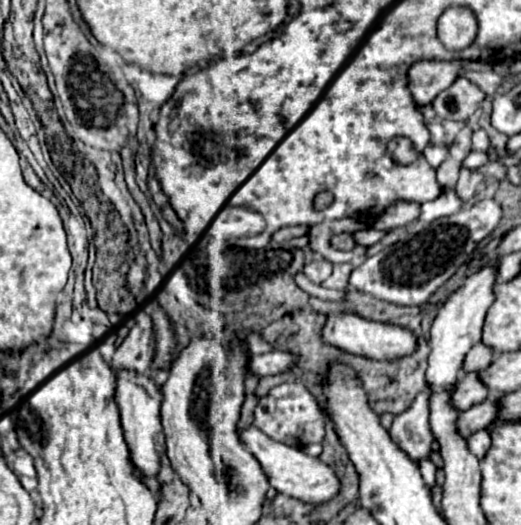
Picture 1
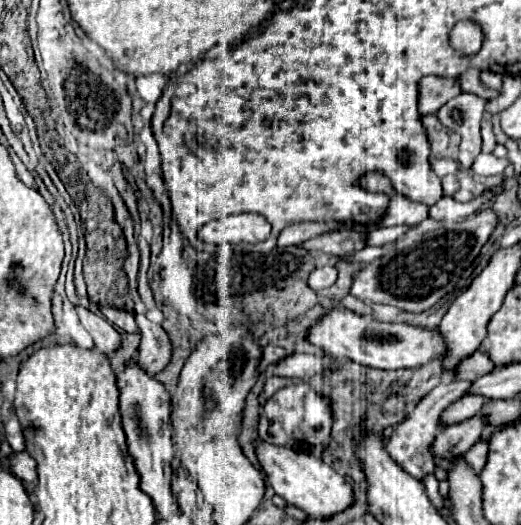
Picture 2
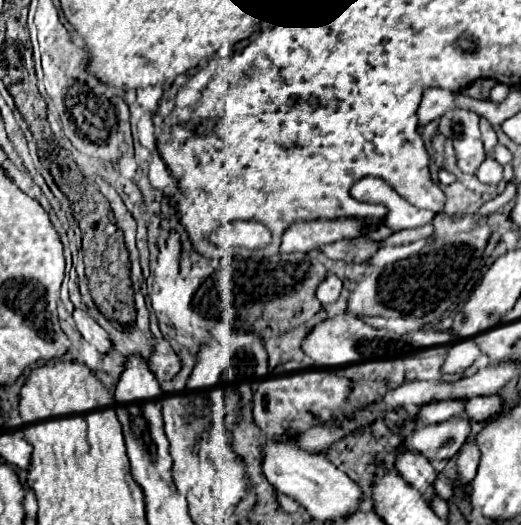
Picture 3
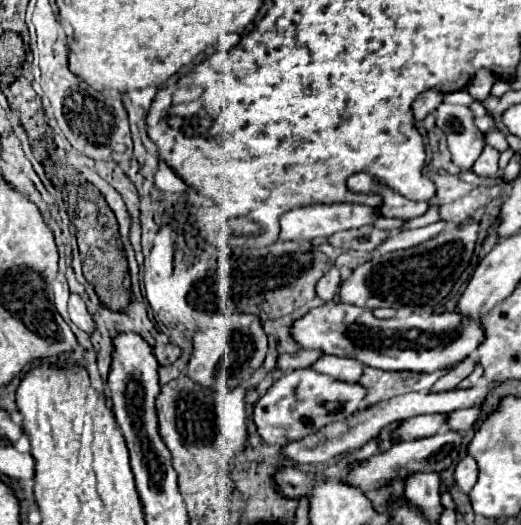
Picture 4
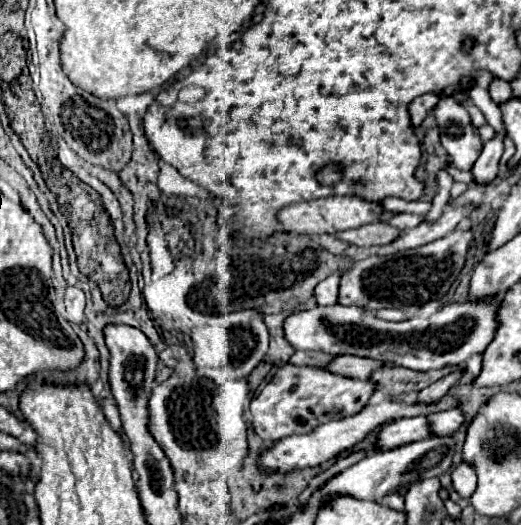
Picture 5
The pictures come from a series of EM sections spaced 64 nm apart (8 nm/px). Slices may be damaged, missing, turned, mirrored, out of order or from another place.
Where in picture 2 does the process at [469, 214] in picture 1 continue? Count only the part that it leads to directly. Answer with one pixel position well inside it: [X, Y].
[414, 280]

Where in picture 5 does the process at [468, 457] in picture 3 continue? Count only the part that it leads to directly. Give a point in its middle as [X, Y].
[465, 480]

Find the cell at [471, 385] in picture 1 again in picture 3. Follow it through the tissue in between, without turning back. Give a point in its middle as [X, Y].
[438, 412]

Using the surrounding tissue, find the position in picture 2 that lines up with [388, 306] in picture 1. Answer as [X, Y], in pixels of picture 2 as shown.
[392, 311]

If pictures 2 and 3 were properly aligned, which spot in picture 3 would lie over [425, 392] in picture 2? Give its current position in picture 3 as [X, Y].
[422, 382]

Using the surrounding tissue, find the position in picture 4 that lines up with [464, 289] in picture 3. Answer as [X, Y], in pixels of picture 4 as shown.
[461, 278]

